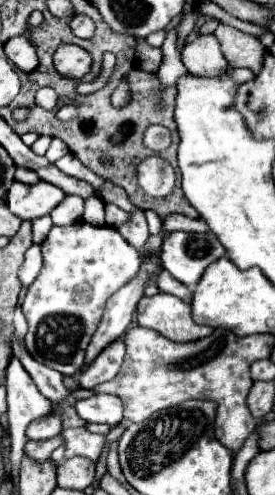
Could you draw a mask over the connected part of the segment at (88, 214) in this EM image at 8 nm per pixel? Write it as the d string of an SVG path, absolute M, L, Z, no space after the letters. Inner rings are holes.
M92 196L86 200L86 210L84 210L84 222L104 226L104 204Z

